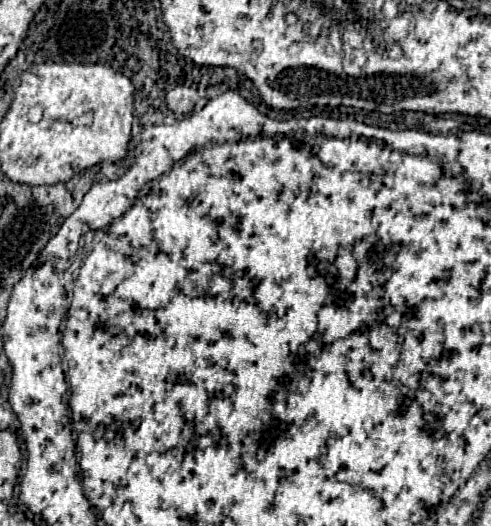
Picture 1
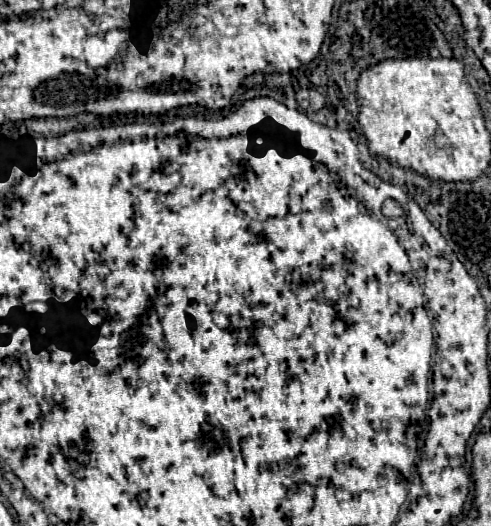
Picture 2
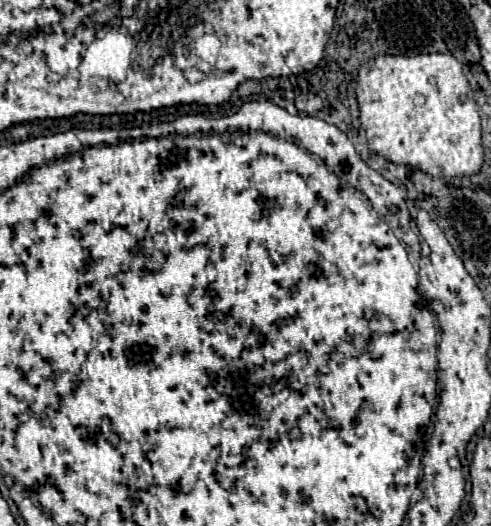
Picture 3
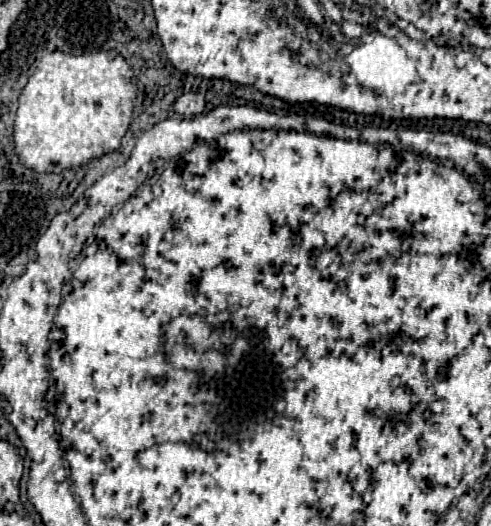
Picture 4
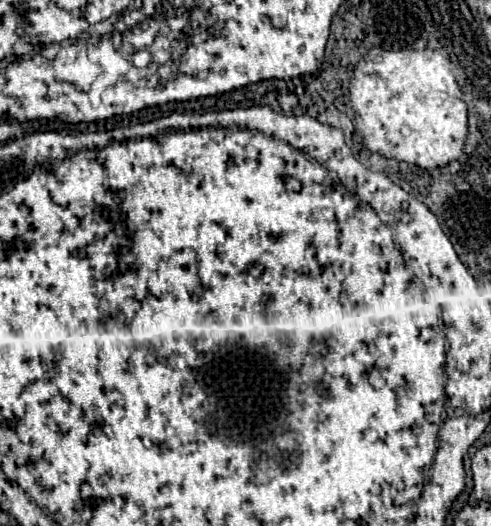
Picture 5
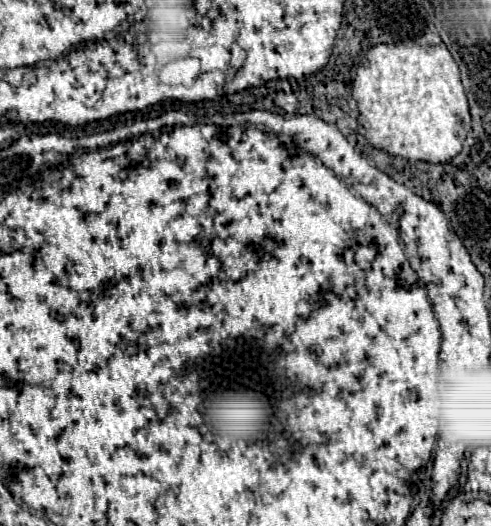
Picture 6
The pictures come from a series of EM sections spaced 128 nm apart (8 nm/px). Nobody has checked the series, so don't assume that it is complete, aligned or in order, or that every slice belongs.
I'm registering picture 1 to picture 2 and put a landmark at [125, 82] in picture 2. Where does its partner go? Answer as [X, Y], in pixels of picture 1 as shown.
[365, 82]

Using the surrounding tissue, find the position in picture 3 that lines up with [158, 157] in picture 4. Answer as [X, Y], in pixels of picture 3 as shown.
[332, 157]

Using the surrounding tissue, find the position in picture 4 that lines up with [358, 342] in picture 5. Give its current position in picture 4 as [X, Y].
[136, 343]

